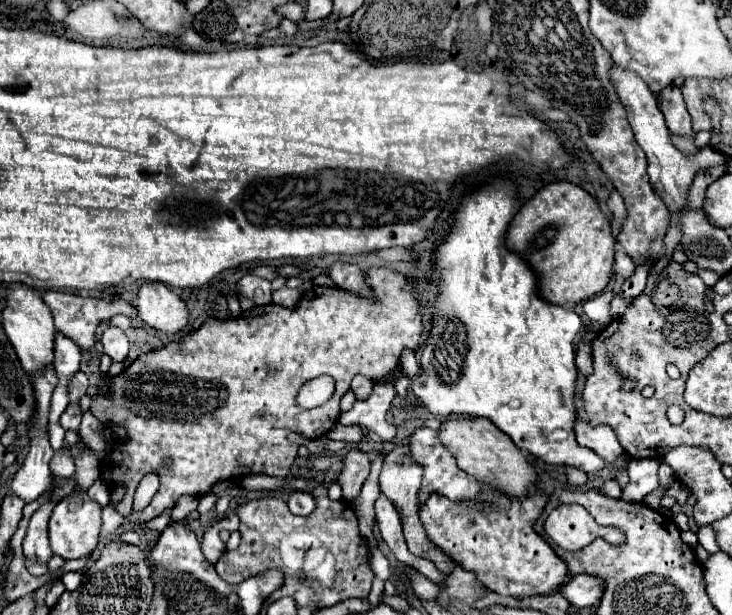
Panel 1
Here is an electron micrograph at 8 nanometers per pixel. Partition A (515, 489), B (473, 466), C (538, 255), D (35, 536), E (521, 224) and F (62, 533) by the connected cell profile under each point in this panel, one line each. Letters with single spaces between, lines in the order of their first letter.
A B
C E
D
F

